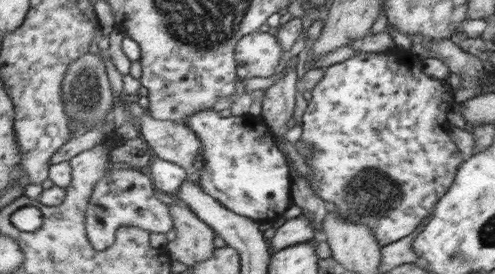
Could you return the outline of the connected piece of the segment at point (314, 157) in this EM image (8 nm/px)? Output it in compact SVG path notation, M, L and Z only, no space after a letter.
M357 52L355 55L341 61L327 66L324 70L324 75L319 79L319 82L313 86L310 91L311 97L303 112L300 126L302 129L300 138L310 145L311 155L306 157L305 162L310 167L310 174L304 176L308 181L312 192L325 201L327 205L333 204L333 207L338 209L338 214L357 222L361 225L369 226L372 229L378 244L383 249L384 245L393 243L406 235L409 235L421 223L421 220L431 211L437 200L444 195L448 185L455 179L456 169L463 163L461 153L457 146L449 141L447 137L447 109L449 109L449 101L452 99L452 93L447 87L443 87L441 80L431 79L427 77L421 69L413 67L411 63L395 57L395 55L381 55L381 53L367 53Z

